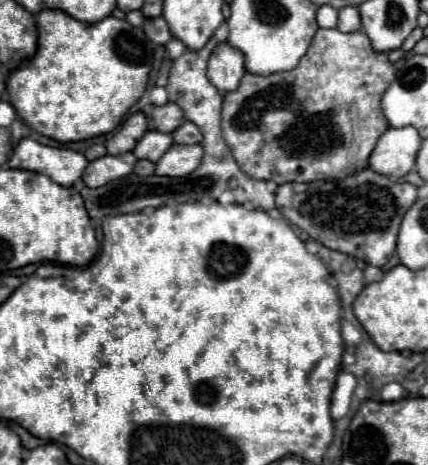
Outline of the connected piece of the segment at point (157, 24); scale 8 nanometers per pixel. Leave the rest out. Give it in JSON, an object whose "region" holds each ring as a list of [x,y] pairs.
{"region":[[[151,17],[151,19],[145,19],[143,31],[145,31],[145,35],[147,35],[153,43],[159,43],[159,45],[165,45],[165,43],[171,39],[169,25],[167,25],[167,21],[165,21],[163,17]]]}

